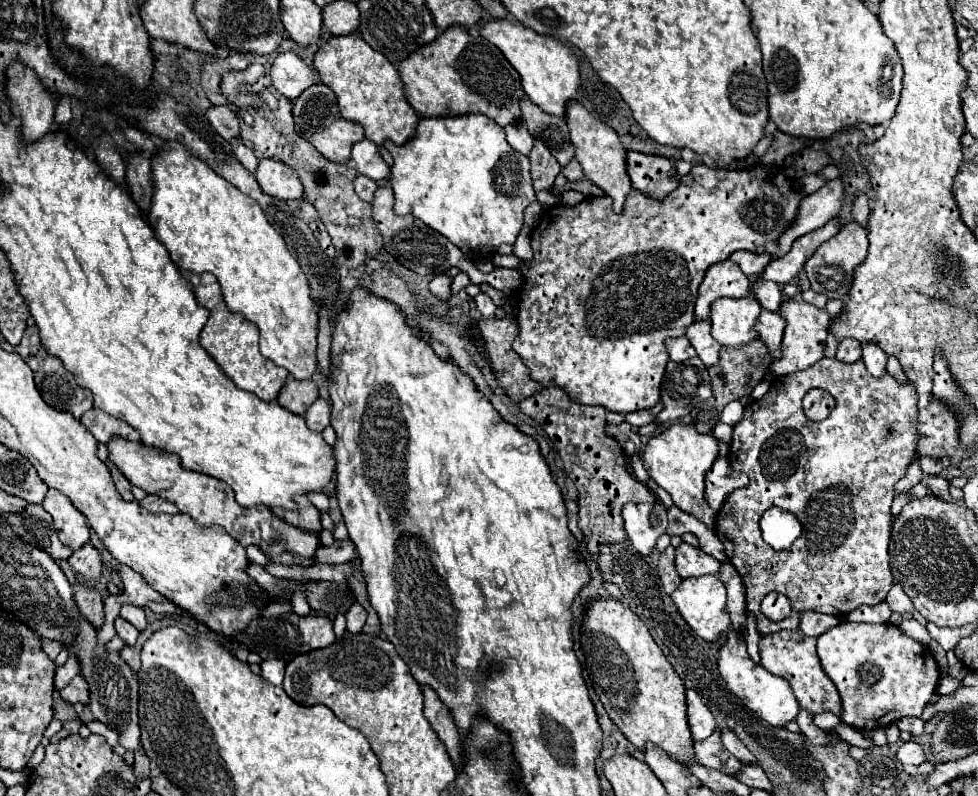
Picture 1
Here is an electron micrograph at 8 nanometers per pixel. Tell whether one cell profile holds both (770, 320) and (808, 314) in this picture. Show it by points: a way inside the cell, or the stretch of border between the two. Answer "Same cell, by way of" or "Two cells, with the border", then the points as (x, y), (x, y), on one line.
Two cells, with the border (772, 361), (774, 359), (781, 358), (781, 344), (782, 339), (784, 338), (784, 329), (787, 325), (784, 316), (779, 311)

